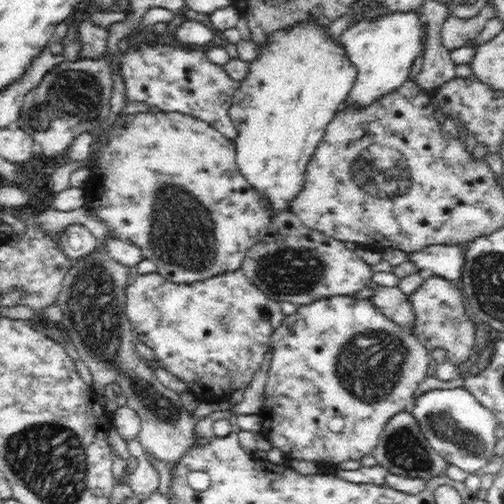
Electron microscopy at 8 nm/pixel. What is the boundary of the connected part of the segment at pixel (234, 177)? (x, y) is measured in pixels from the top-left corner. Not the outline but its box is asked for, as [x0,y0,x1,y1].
[86,111,274,283]

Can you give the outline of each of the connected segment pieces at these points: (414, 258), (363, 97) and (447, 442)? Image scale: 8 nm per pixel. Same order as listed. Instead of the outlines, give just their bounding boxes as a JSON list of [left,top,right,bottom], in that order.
[[406,246,463,282],[339,9,428,106],[412,389,500,474]]

